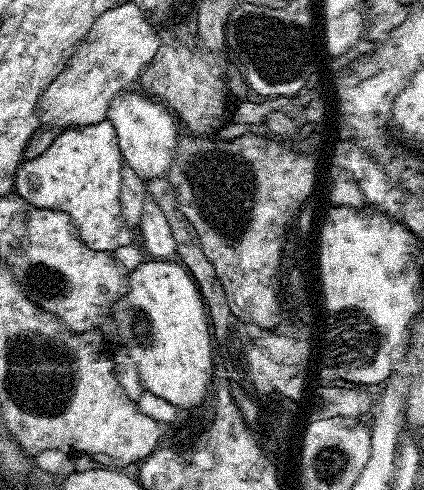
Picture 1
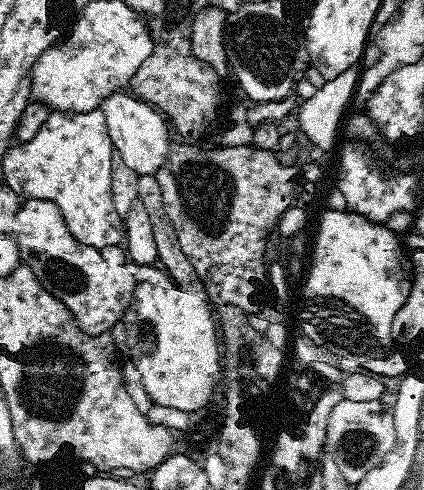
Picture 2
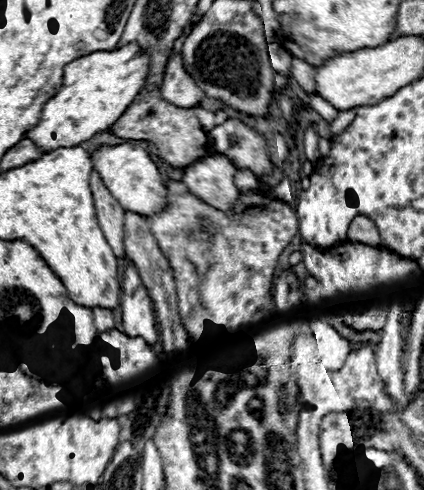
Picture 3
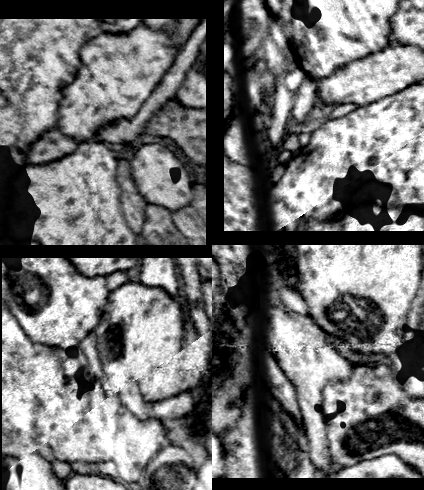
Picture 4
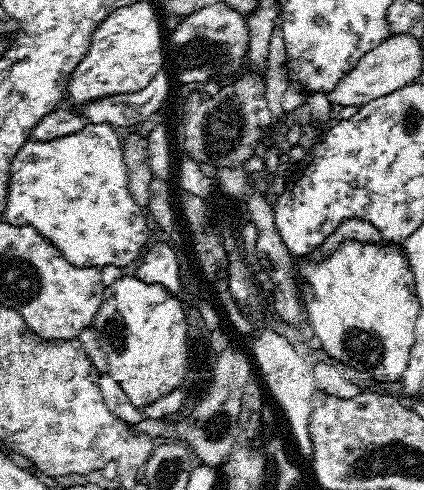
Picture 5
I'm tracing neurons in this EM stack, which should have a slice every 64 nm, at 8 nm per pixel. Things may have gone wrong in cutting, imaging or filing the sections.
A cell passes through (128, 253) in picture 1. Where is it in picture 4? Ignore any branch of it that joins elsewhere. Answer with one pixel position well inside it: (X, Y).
(115, 280)

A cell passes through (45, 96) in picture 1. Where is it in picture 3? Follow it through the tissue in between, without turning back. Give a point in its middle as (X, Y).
(100, 86)

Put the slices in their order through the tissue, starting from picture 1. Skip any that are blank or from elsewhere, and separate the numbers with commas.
1, 2, 3, 4, 5

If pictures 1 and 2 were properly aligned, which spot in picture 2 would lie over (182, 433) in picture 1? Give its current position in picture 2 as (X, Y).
(194, 439)

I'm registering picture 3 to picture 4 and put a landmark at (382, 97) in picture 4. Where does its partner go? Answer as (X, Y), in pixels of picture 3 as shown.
(394, 95)

